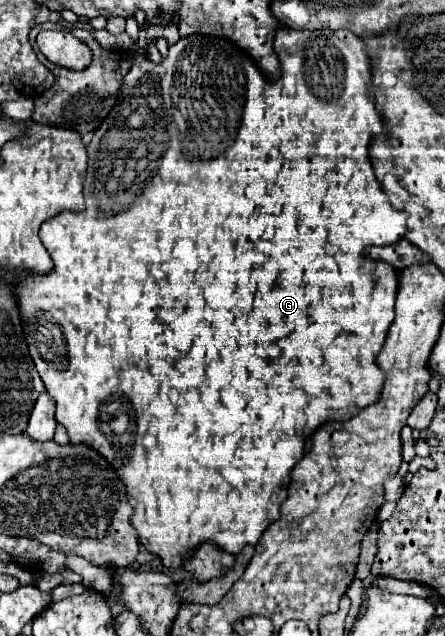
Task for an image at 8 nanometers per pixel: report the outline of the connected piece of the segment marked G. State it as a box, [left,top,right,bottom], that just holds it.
[16,28,406,568]

